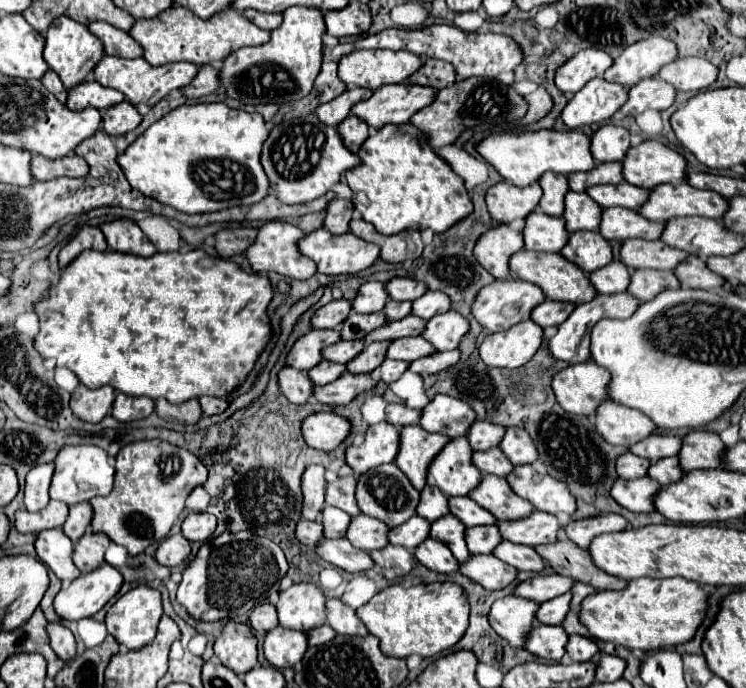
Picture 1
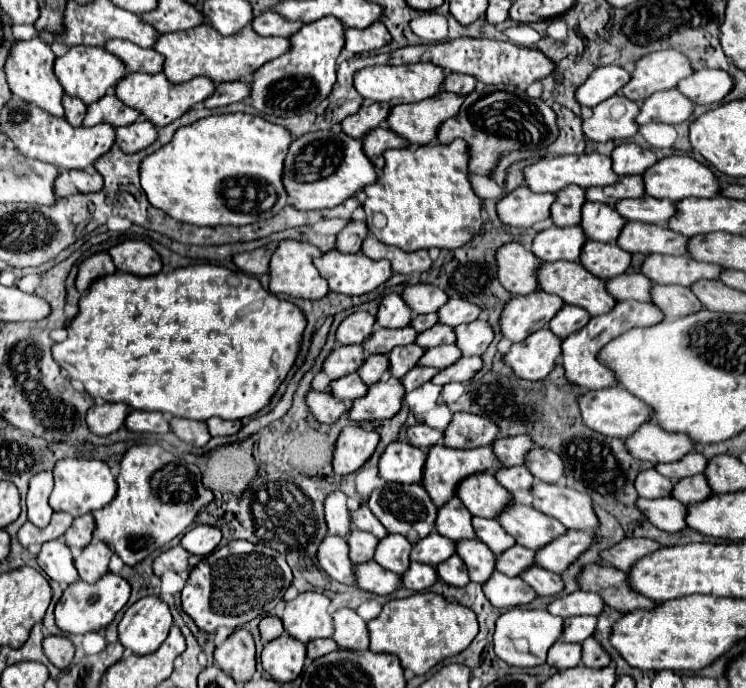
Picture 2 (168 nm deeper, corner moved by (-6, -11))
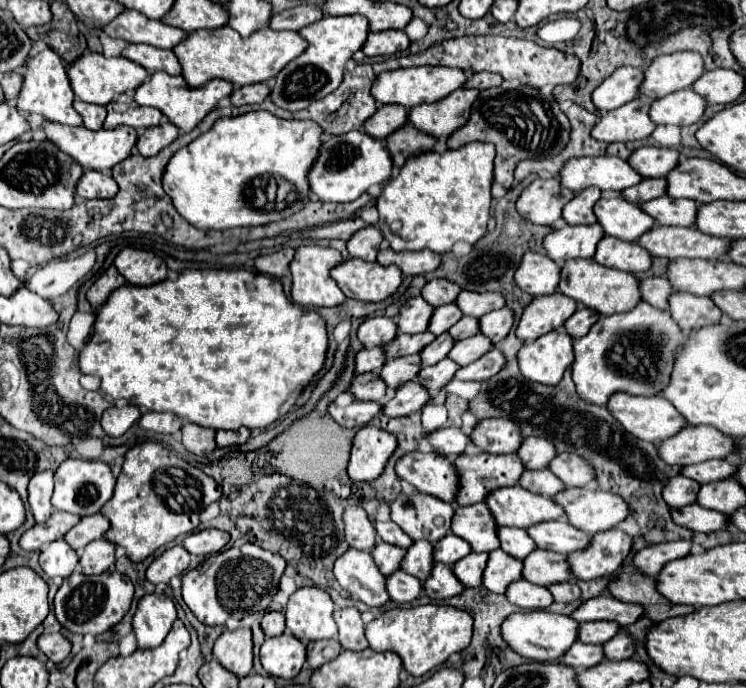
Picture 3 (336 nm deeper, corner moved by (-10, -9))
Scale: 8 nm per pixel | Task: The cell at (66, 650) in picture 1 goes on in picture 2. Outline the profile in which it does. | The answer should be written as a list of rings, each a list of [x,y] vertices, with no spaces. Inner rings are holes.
[[[47,636],[43,640],[43,650],[45,650],[47,658],[51,660],[51,664],[57,666],[59,670],[69,668],[69,664],[73,662],[73,656],[75,656],[75,646],[65,636]]]

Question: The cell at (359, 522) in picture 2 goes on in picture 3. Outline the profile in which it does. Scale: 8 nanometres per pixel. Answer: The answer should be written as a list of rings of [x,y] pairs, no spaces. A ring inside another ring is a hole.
[[[387,520],[387,522],[375,522],[375,530],[377,530],[377,534],[381,536],[381,540],[383,542],[387,542],[387,544],[393,544],[393,546],[399,546],[399,548],[409,548],[411,546],[411,538],[395,524],[395,522],[391,522],[391,520]]]

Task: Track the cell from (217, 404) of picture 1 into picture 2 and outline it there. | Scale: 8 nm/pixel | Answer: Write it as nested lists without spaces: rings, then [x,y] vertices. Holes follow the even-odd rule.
[[[211,418],[207,420],[207,426],[209,426],[209,432],[211,436],[229,436],[229,434],[235,434],[239,428],[241,428],[241,422],[239,420],[221,420],[221,418]]]

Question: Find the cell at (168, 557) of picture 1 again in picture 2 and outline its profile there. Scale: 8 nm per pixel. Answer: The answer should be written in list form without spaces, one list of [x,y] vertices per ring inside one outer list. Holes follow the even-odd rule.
[[[173,546],[165,552],[161,552],[155,562],[153,562],[153,572],[157,576],[161,576],[163,572],[167,570],[173,570],[173,572],[181,572],[181,570],[189,570],[189,552],[183,550],[181,546]]]

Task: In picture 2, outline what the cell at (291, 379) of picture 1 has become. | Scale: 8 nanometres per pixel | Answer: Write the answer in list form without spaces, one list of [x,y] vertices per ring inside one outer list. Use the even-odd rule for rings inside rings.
[[[309,390],[307,396],[307,408],[311,408],[311,414],[319,420],[319,422],[325,422],[325,424],[333,424],[335,420],[339,420],[345,412],[347,412],[347,404],[343,402],[337,402],[331,394],[327,392],[315,392],[315,390]]]

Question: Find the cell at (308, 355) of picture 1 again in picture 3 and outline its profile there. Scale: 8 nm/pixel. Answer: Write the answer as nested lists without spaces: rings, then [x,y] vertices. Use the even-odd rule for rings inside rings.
[[[363,348],[355,358],[355,370],[357,372],[375,372],[381,370],[387,362],[387,354],[383,354],[383,348]]]

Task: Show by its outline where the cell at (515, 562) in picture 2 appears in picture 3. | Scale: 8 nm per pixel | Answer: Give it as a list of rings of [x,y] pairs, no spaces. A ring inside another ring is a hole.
[[[535,550],[523,560],[523,564],[523,578],[533,584],[551,586],[559,582],[577,582],[567,564],[567,554]]]

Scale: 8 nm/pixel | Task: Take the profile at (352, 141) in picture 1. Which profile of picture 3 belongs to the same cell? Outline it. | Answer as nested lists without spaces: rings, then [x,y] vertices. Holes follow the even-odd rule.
[[[405,124],[403,128],[399,128],[391,136],[387,136],[387,148],[391,152],[395,170],[403,168],[403,164],[409,158],[425,154],[425,152],[431,152],[435,142],[437,142],[435,138],[431,138],[429,134],[423,134],[421,130],[417,130],[411,124]]]

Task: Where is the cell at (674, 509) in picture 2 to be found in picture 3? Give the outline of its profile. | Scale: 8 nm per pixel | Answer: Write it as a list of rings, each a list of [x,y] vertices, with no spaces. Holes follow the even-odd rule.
[[[693,504],[693,506],[685,506],[681,510],[677,508],[671,508],[671,516],[673,516],[673,522],[683,526],[683,528],[689,528],[693,532],[717,532],[717,530],[723,530],[727,528],[727,514],[721,514],[721,512],[715,512],[715,510],[709,510],[709,508],[703,508],[699,504]]]

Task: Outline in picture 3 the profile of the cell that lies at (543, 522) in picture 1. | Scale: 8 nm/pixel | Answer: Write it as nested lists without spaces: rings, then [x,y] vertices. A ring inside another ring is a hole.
[[[619,528],[595,534],[587,550],[569,554],[571,570],[581,580],[595,580],[601,576],[611,576],[623,566],[633,546],[633,536]]]

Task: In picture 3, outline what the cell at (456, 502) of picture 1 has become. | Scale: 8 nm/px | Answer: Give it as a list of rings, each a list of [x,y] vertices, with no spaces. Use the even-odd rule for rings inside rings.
[[[499,528],[497,534],[499,534],[499,540],[501,540],[501,548],[517,560],[527,558],[527,554],[531,554],[535,550],[535,542],[529,538],[529,534],[525,534],[525,530]]]

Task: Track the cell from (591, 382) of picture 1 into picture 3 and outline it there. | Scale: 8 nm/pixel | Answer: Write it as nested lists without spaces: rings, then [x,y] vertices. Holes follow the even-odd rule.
[[[613,394],[607,408],[613,412],[613,416],[623,424],[623,428],[633,434],[635,438],[647,440],[647,442],[663,442],[667,438],[673,438],[675,434],[679,434],[679,430],[687,428],[687,420],[675,410],[675,406],[671,402],[667,402],[667,398],[663,396],[631,396],[631,394]]]

